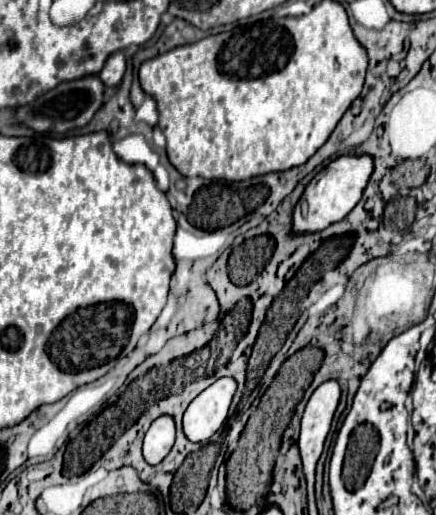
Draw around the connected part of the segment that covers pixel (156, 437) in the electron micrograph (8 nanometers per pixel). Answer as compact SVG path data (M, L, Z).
M159 416L153 420L145 434L145 444L143 444L143 456L145 460L153 466L159 464L169 452L175 442L175 420L171 416Z

